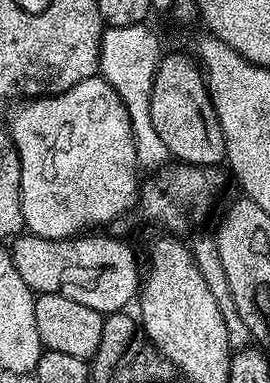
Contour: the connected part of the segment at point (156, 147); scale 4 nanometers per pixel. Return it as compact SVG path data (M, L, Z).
M141 23L130 27L108 27L100 41L99 76L104 77L114 91L121 96L126 112L130 117L130 127L133 128L134 147L137 149L137 159L141 170L156 171L167 166L170 154L166 143L154 131L154 119L150 117L150 95L154 91L154 75L160 66L162 50L160 41L147 24Z

